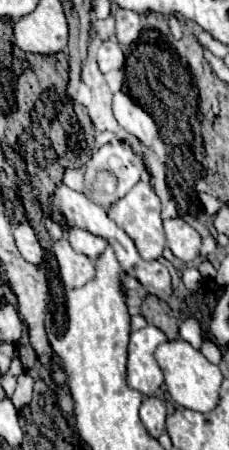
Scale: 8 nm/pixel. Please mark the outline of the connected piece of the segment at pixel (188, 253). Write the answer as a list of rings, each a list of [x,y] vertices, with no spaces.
[[[167,219],[163,221],[163,225],[167,235],[167,247],[177,259],[189,263],[201,255],[203,237],[191,225],[187,225],[183,219]]]

